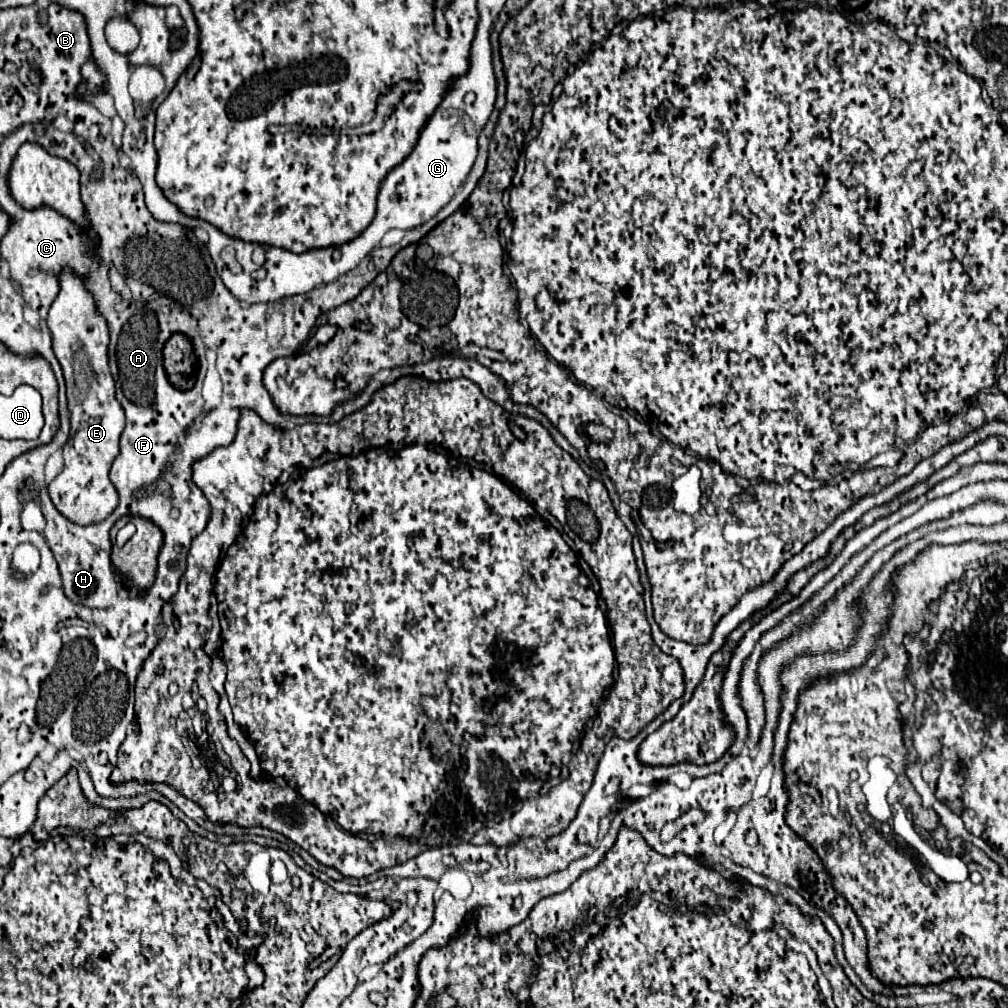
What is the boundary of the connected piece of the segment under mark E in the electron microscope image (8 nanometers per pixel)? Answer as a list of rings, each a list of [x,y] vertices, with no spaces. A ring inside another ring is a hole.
[[[63,269],[61,291],[53,301],[47,327],[53,337],[53,351],[63,367],[67,385],[67,405],[71,413],[71,439],[63,447],[65,467],[49,483],[49,497],[59,513],[77,525],[105,521],[119,505],[117,489],[109,481],[109,467],[119,453],[119,437],[125,427],[125,415],[115,399],[115,381],[109,373],[107,323],[95,313],[95,301],[85,291],[81,279]]]

